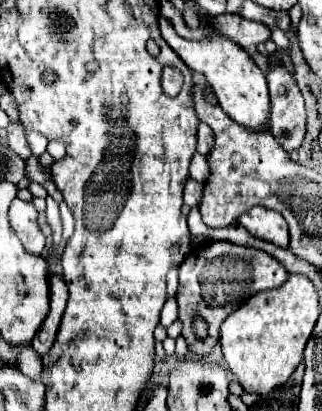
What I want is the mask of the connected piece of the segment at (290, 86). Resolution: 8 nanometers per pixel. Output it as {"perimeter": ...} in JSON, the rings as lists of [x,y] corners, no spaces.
{"perimeter":[[[284,64],[270,66],[266,72],[270,84],[270,132],[284,150],[298,150],[306,132],[304,98],[298,84]]]}

